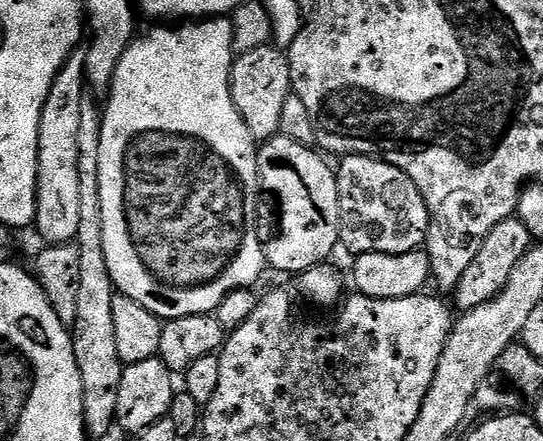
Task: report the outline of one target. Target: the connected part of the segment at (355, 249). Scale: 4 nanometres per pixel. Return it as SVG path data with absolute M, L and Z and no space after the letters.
M346 156L340 161L341 165L336 165L335 175L337 177L337 189L339 190L339 206L341 207L341 243L342 249L346 248L350 252L350 257L356 258L363 254L407 254L418 251L424 245L429 233L429 207L415 182L407 178L403 170L391 166L385 160L380 160L378 156Z

